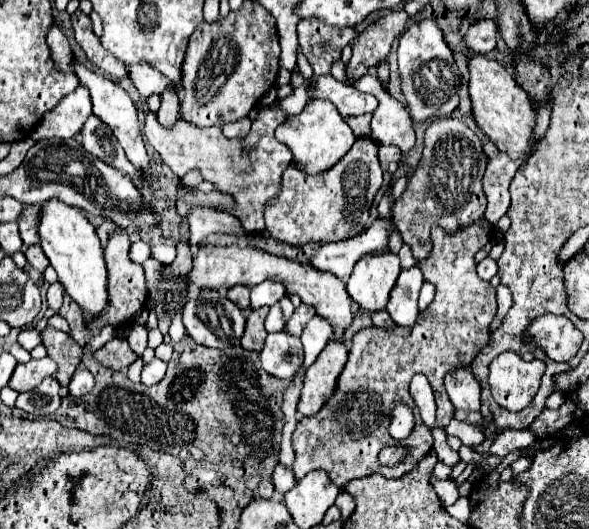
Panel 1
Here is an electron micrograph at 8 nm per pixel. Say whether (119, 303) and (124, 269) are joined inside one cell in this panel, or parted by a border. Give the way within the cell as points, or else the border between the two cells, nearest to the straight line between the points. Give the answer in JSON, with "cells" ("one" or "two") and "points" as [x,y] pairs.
{"cells":"one","points":[[119,286]]}

